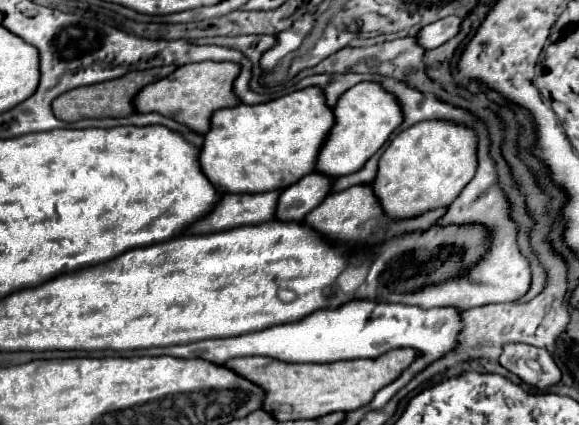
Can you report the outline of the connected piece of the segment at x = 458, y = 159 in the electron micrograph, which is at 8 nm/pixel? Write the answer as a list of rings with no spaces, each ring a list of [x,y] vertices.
[[[429,119],[403,129],[383,151],[373,189],[381,205],[391,215],[409,217],[429,211],[429,207],[447,207],[477,171],[477,133],[473,127],[455,121]]]

